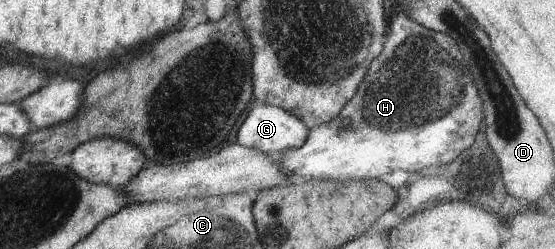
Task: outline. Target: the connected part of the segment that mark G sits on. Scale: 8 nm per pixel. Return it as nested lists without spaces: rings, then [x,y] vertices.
[[[256,103],[255,107],[249,110],[235,134],[237,145],[247,147],[248,149],[255,149],[270,156],[281,154],[282,151],[288,149],[297,148],[307,138],[308,128],[301,120],[282,108],[261,103]]]

